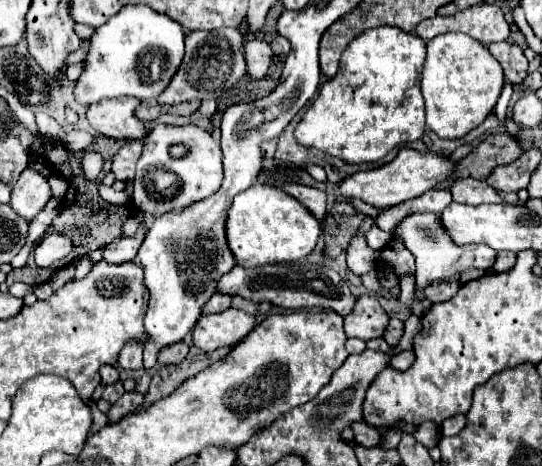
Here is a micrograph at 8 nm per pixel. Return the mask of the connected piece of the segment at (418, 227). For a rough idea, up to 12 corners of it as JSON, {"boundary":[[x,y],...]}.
{"boundary":[[410,214],[392,232],[416,260],[424,288],[470,268],[490,270],[496,250],[456,246],[440,216]]}

